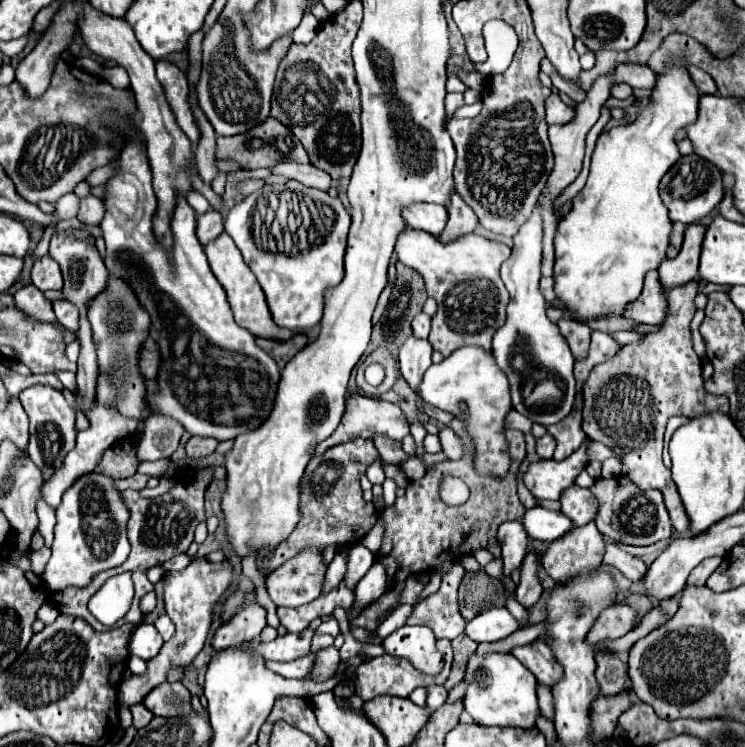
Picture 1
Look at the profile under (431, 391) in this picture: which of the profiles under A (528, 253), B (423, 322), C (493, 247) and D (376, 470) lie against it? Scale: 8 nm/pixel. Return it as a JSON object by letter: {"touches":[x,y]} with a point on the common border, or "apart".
{"A":{"touches":[505,375]},"B":"apart","C":{"touches":[468,345]},"D":"apart"}

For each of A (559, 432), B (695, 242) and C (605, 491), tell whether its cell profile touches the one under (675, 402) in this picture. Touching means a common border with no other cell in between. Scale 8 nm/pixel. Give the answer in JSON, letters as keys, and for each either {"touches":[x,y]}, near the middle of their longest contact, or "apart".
{"A":{"touches":[581,418]},"B":{"touches":[681,284]},"C":{"touches":[655,489]}}

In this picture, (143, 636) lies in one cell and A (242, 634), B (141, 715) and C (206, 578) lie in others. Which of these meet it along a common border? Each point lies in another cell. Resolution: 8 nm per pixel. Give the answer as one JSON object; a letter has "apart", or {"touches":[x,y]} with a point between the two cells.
{"A":"apart","B":"apart","C":{"touches":[157,652]}}

